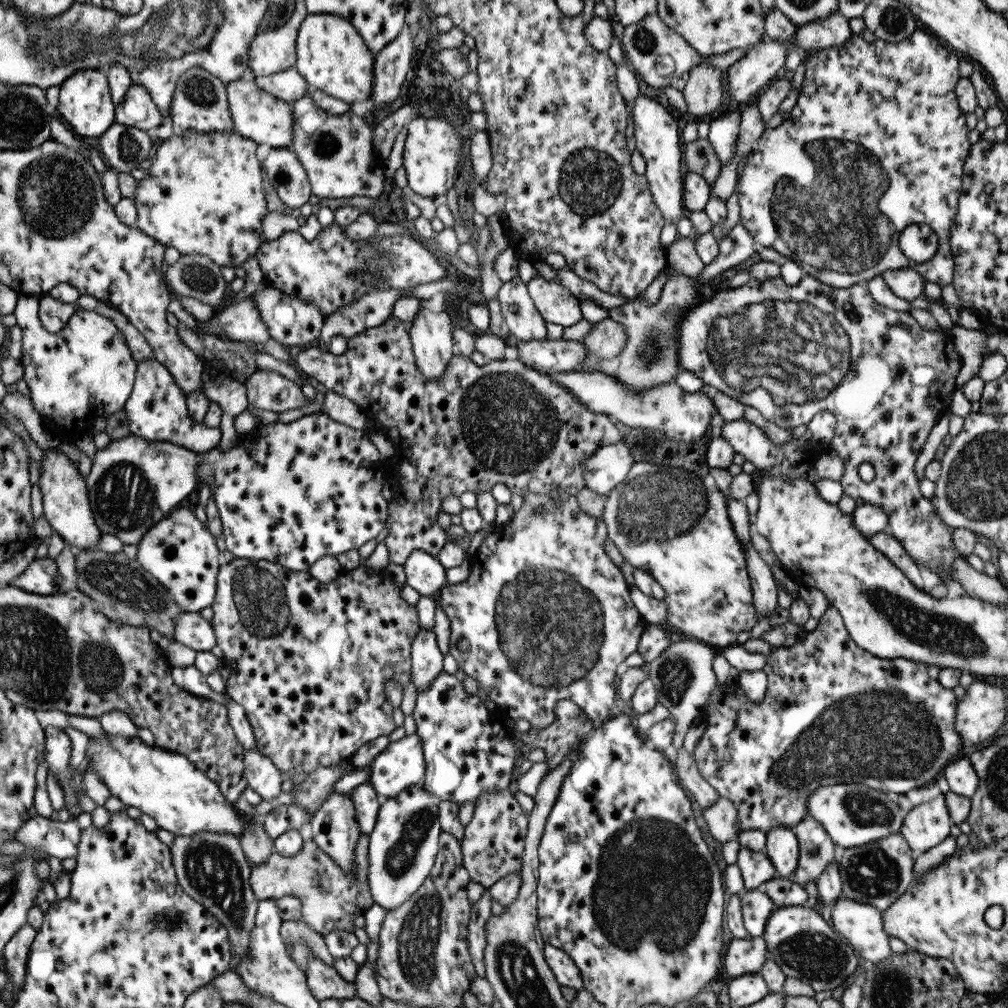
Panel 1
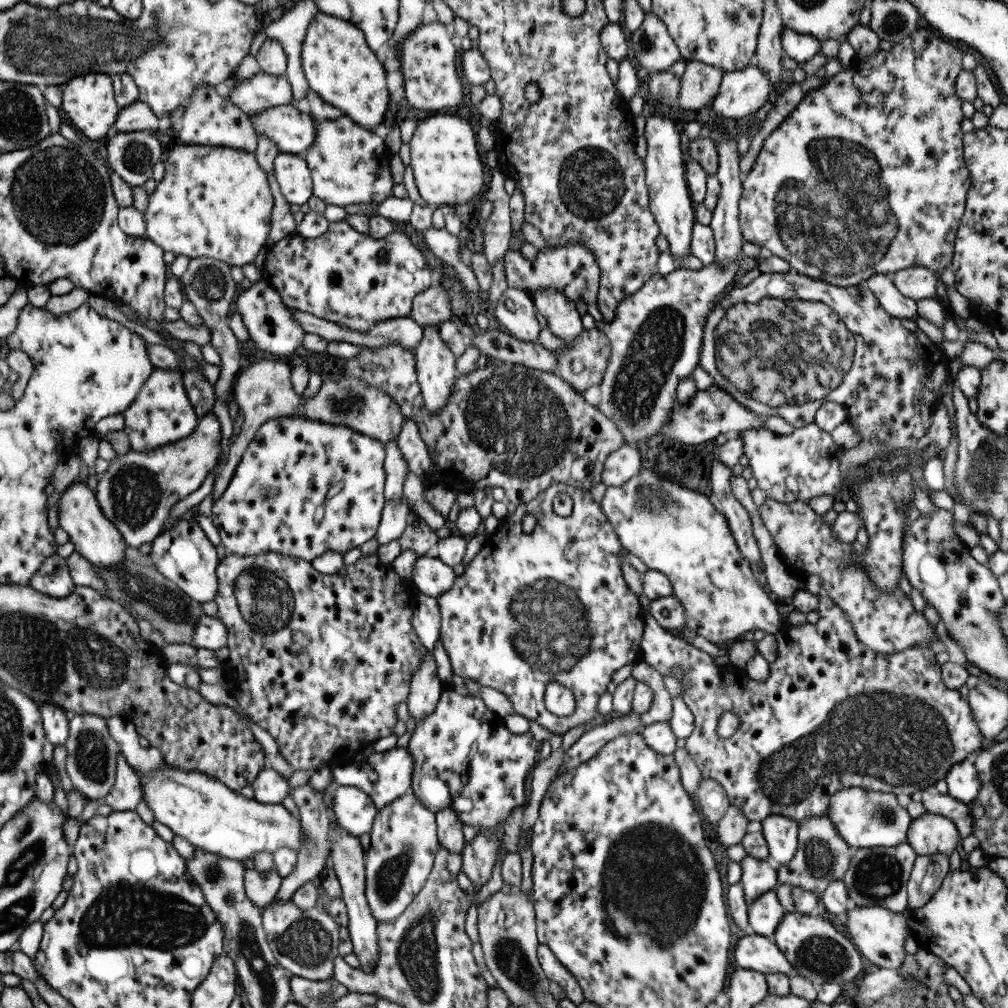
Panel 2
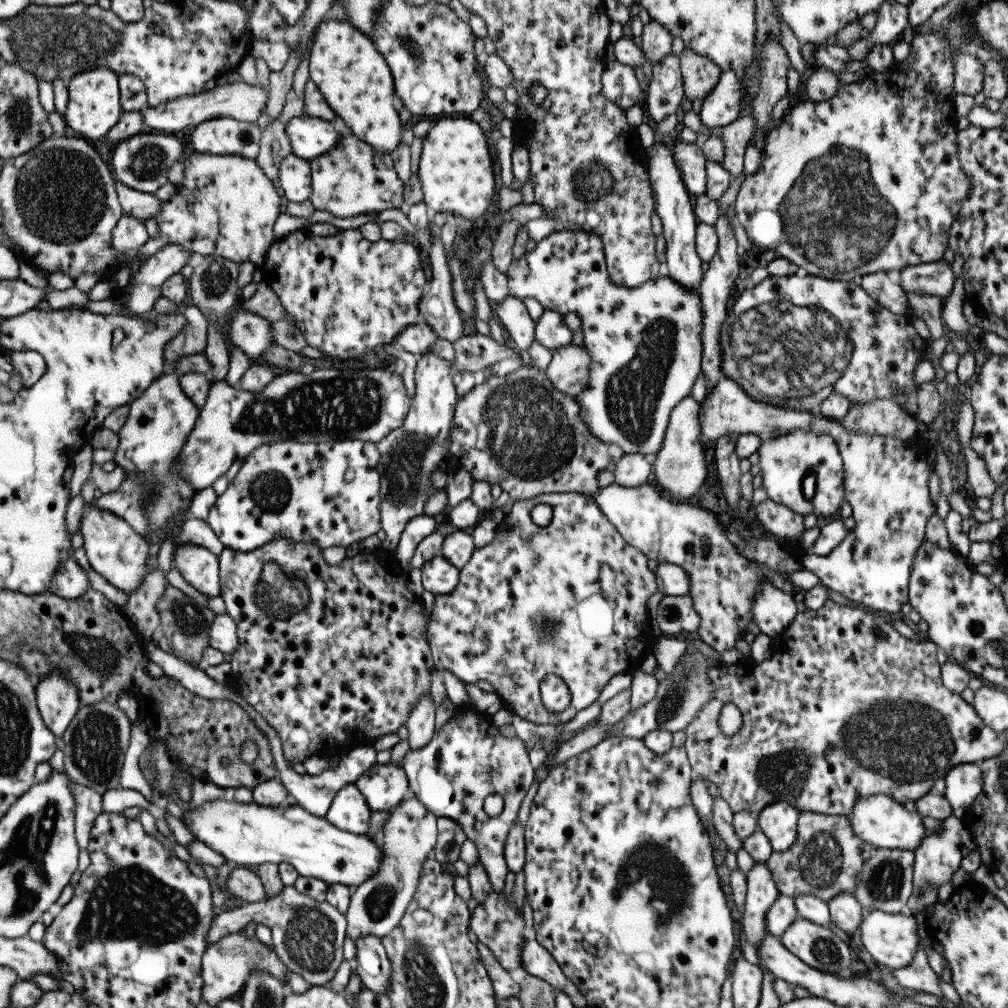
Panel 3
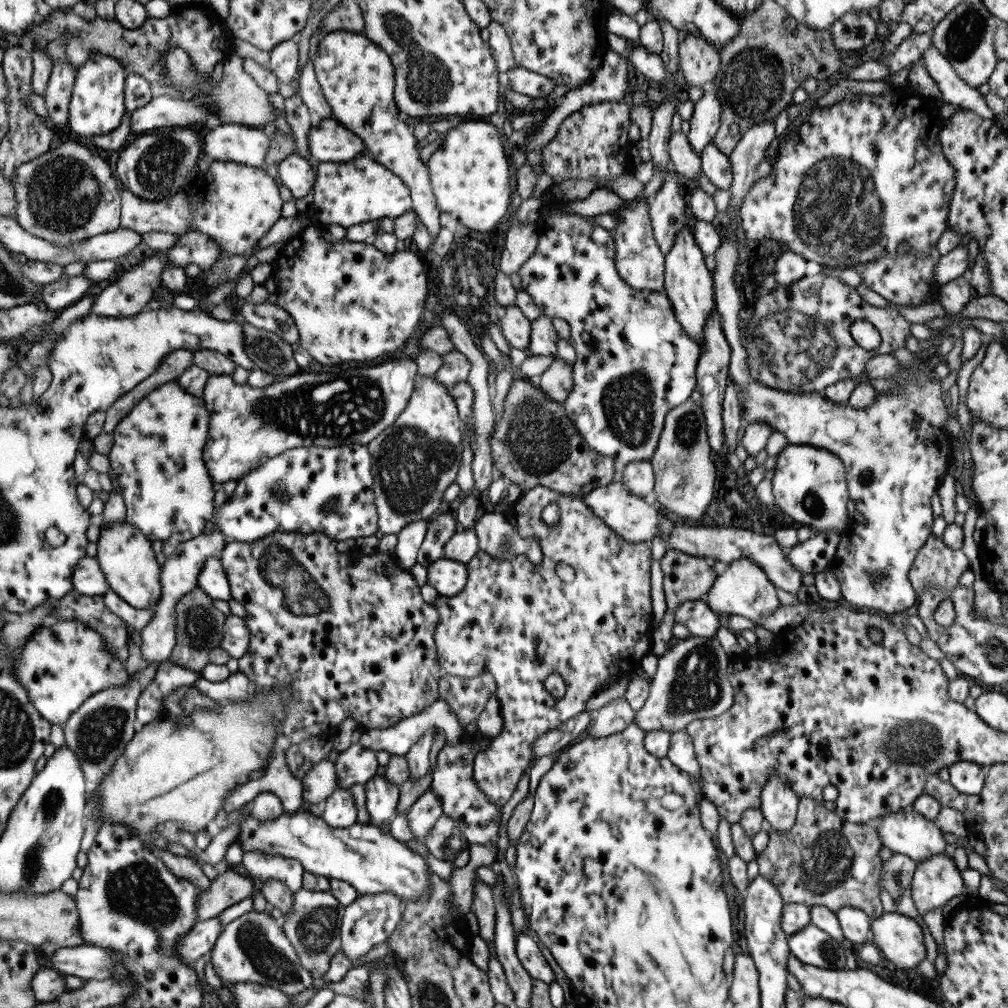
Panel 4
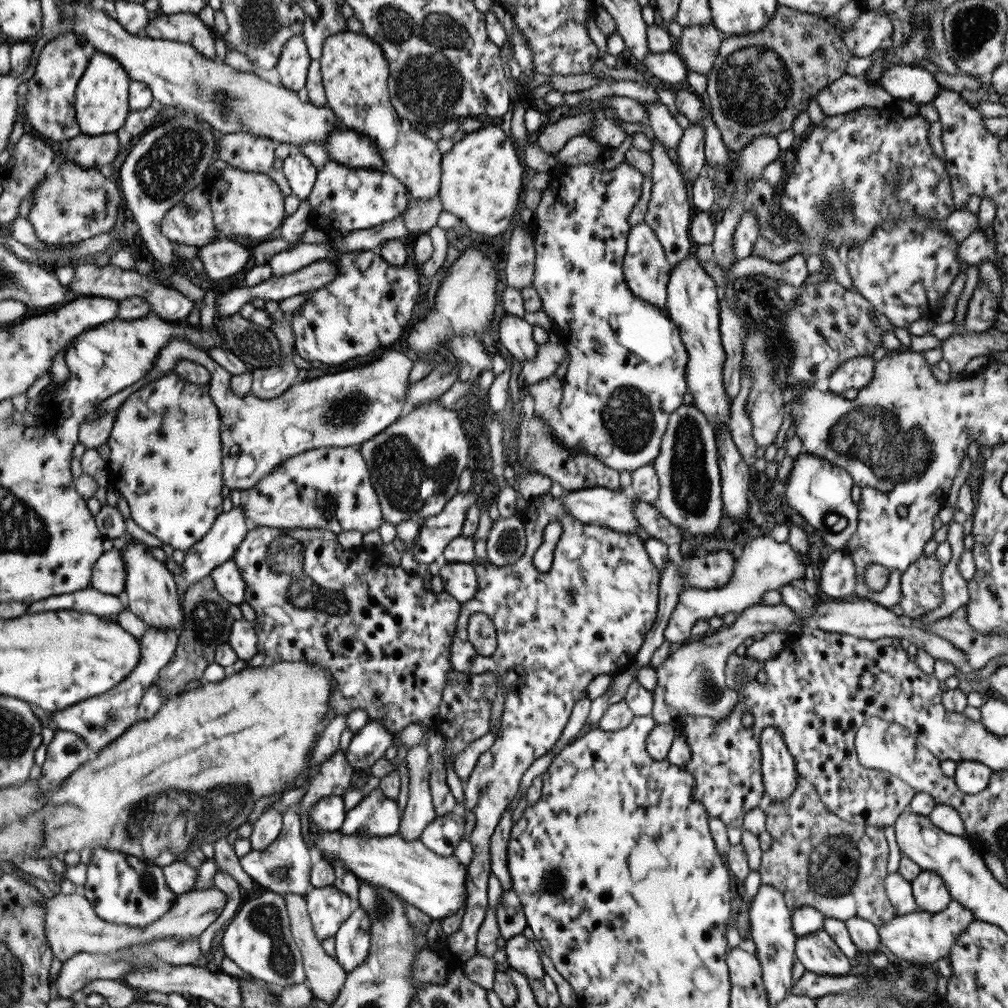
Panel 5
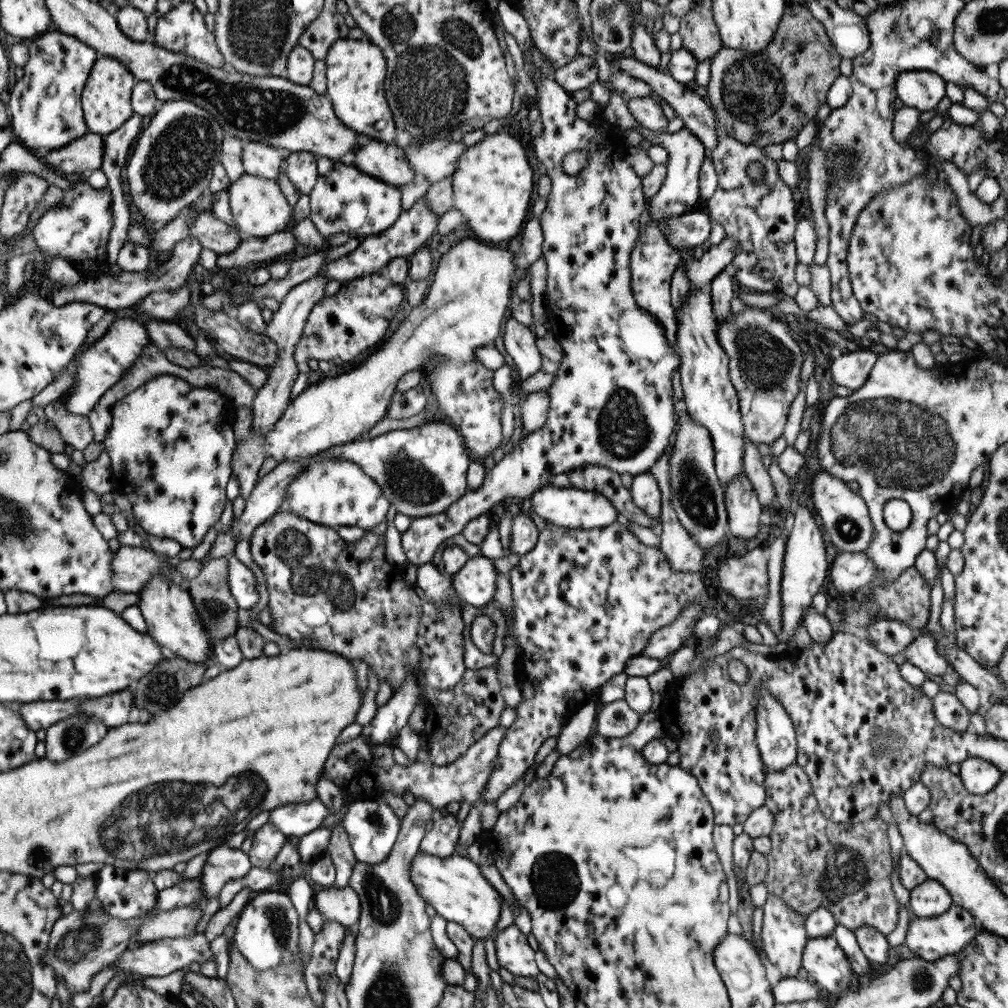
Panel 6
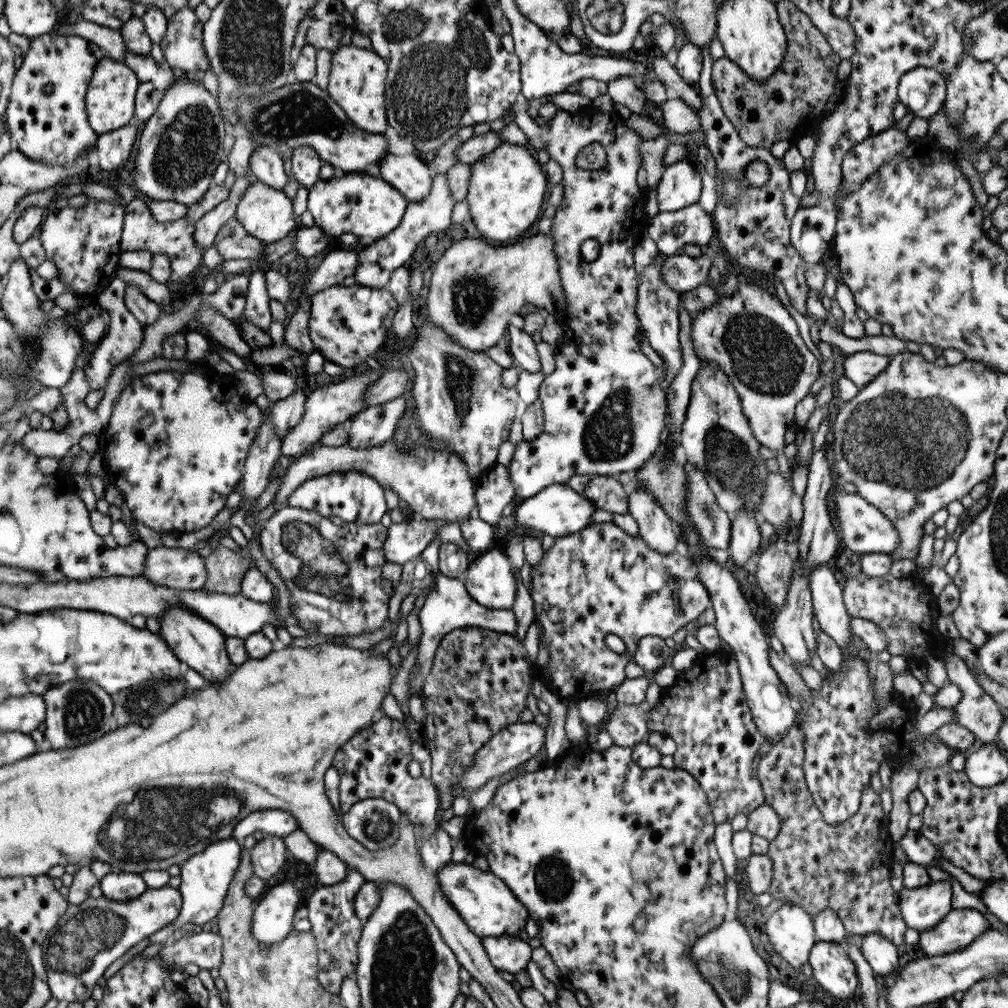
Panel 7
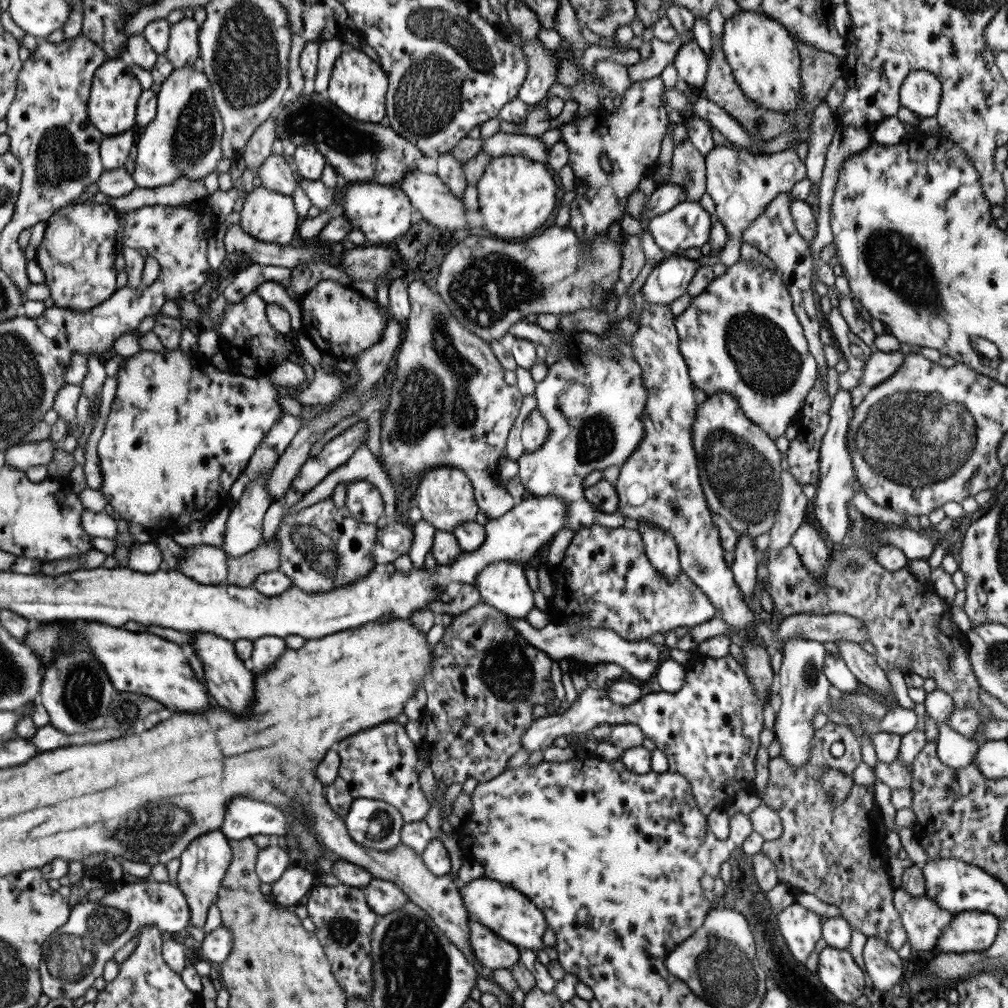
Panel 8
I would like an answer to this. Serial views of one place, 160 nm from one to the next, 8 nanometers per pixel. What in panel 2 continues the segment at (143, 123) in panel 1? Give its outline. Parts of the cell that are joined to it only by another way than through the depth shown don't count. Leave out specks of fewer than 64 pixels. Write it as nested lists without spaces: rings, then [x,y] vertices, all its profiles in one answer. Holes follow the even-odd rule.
[[[137,100],[119,109],[114,120],[114,126],[117,133],[147,132],[149,129],[157,129],[157,119],[147,104]]]

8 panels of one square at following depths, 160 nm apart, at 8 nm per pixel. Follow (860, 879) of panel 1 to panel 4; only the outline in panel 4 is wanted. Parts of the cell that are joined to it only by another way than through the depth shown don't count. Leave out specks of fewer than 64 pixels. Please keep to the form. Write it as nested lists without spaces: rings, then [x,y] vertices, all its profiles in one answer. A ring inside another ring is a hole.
[[[891,853],[891,856],[881,863],[878,886],[887,892],[895,905],[905,888],[910,887],[916,865],[912,858],[901,853]]]

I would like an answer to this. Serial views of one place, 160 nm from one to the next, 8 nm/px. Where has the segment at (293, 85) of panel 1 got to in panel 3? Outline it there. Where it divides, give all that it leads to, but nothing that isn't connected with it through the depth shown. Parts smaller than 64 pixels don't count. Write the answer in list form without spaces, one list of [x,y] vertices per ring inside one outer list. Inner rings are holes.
[[[242,81],[228,83],[223,86],[215,86],[203,93],[167,100],[157,106],[146,106],[142,111],[142,119],[145,127],[149,126],[164,134],[173,134],[175,131],[183,130],[188,124],[193,126],[211,117],[231,117],[253,123],[259,118],[261,109],[267,102],[267,97],[268,94],[258,83],[255,86],[250,86]]]

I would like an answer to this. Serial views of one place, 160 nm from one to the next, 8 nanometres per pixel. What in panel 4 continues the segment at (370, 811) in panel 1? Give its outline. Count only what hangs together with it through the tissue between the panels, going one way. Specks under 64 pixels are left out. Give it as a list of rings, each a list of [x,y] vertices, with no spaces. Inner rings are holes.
[[[335,789],[325,800],[321,818],[333,828],[347,828],[355,823],[357,808],[348,789]]]

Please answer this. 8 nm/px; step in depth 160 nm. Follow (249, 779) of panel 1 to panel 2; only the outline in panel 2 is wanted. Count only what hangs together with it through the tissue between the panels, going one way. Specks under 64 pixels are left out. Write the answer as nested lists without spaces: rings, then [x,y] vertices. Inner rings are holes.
[[[267,765],[260,768],[250,786],[253,799],[261,804],[279,804],[290,790],[287,779]]]

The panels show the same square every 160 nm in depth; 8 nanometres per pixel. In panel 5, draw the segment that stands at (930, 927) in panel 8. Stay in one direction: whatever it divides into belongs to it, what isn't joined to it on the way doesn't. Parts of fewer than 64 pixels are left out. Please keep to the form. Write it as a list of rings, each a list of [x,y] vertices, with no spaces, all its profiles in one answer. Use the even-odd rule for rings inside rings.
[[[921,869],[910,882],[910,889],[917,911],[936,914],[944,910],[950,902],[944,882],[933,871]]]

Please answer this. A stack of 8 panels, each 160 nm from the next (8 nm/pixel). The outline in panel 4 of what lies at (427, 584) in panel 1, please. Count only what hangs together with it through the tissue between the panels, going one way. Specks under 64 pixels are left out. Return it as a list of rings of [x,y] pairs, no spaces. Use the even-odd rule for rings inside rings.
[[[441,558],[429,564],[426,571],[426,582],[433,586],[440,598],[454,597],[465,586],[467,571],[459,562]]]

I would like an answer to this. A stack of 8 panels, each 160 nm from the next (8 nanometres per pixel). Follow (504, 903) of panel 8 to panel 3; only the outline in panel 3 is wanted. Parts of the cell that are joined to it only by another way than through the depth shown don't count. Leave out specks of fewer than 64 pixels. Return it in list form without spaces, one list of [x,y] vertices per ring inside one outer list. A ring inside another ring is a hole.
[[[206,800],[201,805],[193,805],[191,802],[180,802],[179,806],[185,809],[182,823],[186,829],[205,846],[220,854],[230,864],[239,864],[243,867],[249,864],[263,864],[264,862],[278,865],[286,862],[293,866],[298,876],[318,878],[327,884],[342,884],[355,888],[364,883],[378,869],[382,859],[382,850],[377,839],[364,834],[353,834],[335,828],[324,818],[313,816],[300,806],[287,801],[274,807],[266,807],[249,802],[242,804],[233,800]]]

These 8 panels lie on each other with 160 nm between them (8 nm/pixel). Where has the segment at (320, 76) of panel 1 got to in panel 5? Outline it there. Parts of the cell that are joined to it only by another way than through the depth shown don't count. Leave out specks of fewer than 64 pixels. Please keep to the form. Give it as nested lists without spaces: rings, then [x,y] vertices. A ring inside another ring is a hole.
[[[338,32],[323,41],[318,61],[326,106],[341,119],[341,127],[371,140],[381,155],[382,171],[394,176],[412,198],[427,200],[438,194],[442,154],[423,132],[401,131],[400,118],[388,97],[389,70],[381,48],[363,34]]]

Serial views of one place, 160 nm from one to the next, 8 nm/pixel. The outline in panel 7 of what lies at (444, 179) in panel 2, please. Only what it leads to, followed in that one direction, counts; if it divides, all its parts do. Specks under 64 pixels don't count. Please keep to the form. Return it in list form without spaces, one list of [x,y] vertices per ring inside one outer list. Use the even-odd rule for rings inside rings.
[[[501,143],[491,152],[485,153],[479,160],[470,166],[470,175],[467,179],[466,195],[464,201],[468,206],[470,223],[475,224],[475,228],[489,238],[487,242],[501,242],[507,238],[515,238],[517,234],[527,230],[535,220],[540,211],[546,211],[541,206],[541,200],[545,196],[545,185],[549,184],[544,169],[537,162],[534,152],[523,145]]]

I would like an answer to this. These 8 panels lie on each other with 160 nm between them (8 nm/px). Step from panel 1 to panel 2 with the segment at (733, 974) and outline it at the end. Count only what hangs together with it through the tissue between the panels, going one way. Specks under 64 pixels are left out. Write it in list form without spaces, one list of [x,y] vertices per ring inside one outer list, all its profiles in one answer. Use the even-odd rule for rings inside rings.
[[[757,934],[744,935],[731,951],[738,969],[755,970],[763,975],[781,973],[788,977],[797,976],[795,969],[785,961],[783,952],[776,948],[770,938]]]

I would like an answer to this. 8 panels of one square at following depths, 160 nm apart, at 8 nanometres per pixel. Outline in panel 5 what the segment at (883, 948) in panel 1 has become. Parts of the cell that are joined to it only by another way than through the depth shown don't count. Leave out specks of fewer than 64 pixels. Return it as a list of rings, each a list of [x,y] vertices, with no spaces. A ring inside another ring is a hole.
[[[950,900],[947,907],[936,914],[916,911],[901,916],[895,915],[889,923],[879,926],[877,933],[881,946],[890,950],[895,957],[911,964],[935,964],[939,959],[948,956],[949,947],[953,945],[955,938],[965,932],[973,920],[973,914],[969,910],[965,910],[955,900]]]

